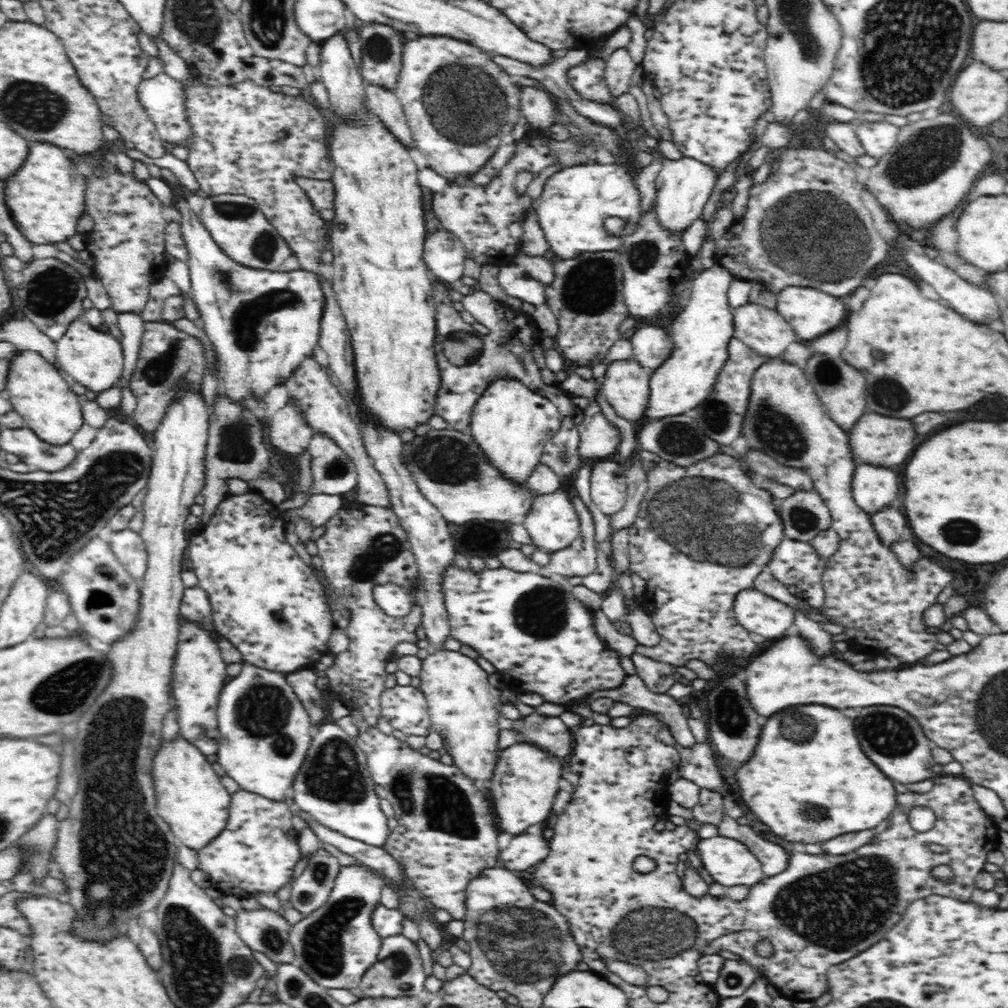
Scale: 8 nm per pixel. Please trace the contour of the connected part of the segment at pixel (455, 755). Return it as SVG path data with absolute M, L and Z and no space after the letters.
M438 650L421 662L419 689L426 697L432 728L442 737L443 751L450 754L453 764L473 781L488 781L494 774L499 756L501 703L492 697L488 673L476 660L460 652Z

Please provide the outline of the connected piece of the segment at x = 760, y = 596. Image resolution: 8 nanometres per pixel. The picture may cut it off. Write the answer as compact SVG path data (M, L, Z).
M753 588L738 592L733 611L736 620L764 638L782 638L793 630L794 609L786 602Z

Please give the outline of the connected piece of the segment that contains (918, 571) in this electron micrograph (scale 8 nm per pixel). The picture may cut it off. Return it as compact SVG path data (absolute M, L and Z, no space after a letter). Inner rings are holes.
M781 356L764 358L764 363L750 380L750 398L742 422L746 422L746 432L742 434L748 442L748 448L762 448L762 452L774 456L776 462L806 471L812 479L813 490L822 497L829 509L831 528L838 533L839 546L838 551L827 560L827 568L822 576L825 600L818 607L816 616L822 616L826 624L834 624L834 628L838 628L838 636L842 636L842 644L846 644L850 652L858 652L858 656L890 656L890 660L898 660L902 668L912 668L914 662L921 659L920 656L934 652L937 644L934 628L922 621L922 612L926 608L938 608L938 596L942 596L944 588L954 584L954 572L950 572L946 564L932 564L930 560L920 558L914 566L914 578L911 578L909 570L899 564L890 544L885 544L878 537L871 524L871 516L854 501L851 487L858 464L854 462L853 452L850 451L849 438L846 432L842 432L842 427L838 428L839 424L827 415L803 369Z

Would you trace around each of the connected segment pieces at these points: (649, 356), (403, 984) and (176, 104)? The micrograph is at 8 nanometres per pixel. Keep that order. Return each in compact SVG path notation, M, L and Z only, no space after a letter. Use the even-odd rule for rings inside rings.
M640 323L629 338L632 357L643 367L658 368L672 354L672 339L666 332L660 325Z
M404 935L389 936L381 939L377 960L372 966L366 968L358 990L360 989L364 997L368 998L417 996L424 989L426 977L417 944L408 940Z
M165 72L152 76L152 78L142 79L138 86L138 99L151 122L155 124L160 138L173 146L180 145L189 148L190 136L194 134L189 120L186 119L186 88L178 80L168 76Z

